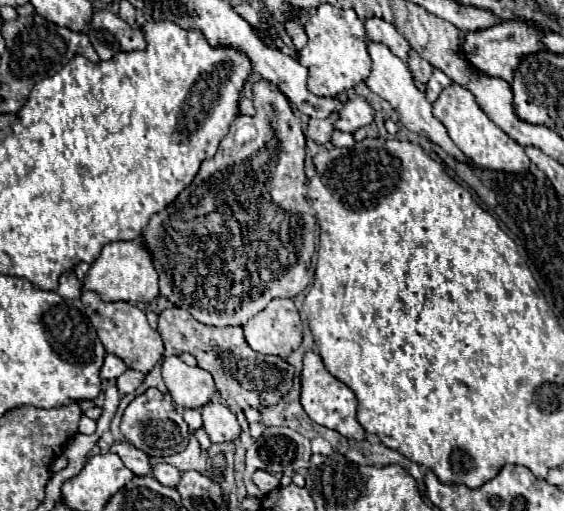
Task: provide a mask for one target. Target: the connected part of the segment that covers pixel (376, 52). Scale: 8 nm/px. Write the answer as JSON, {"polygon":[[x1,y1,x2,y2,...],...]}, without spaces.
{"polygon":[[368,39,368,53,370,53,372,63,374,63,370,77,364,81,364,83,368,85,368,89,372,89,372,91,374,91,376,95,380,95,382,99,386,99,386,101,396,109,396,113,400,115,400,121,402,121,410,131,428,137,432,143,440,145,448,155,456,157,458,161,468,161,468,159,464,157,464,153,462,153,462,151,452,143,452,139,448,137,446,127,432,115,432,105,430,105,428,99,424,97,424,93,414,85,414,79,412,79,412,73,410,73,406,61,398,59,386,45,376,43,376,41,370,41,370,39]]}

